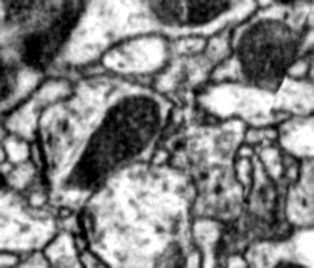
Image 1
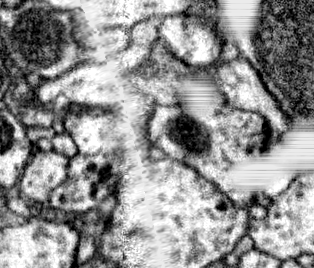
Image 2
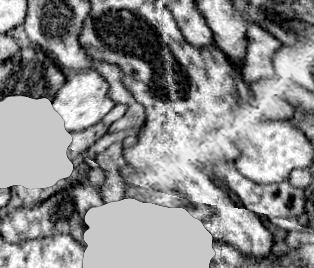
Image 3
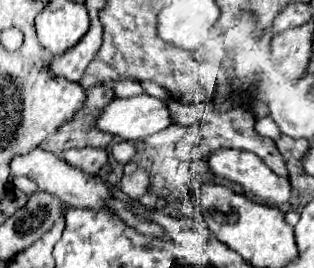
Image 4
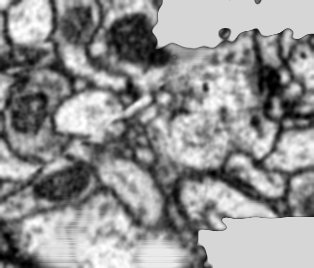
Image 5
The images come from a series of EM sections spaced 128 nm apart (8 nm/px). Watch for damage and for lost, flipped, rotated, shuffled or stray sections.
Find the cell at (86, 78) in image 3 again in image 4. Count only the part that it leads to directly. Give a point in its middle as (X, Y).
(134, 119)

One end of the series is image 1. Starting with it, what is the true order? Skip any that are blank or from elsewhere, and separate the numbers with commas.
1, 2, 4, 5, 3

